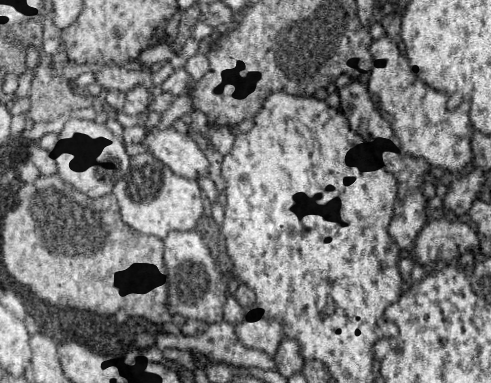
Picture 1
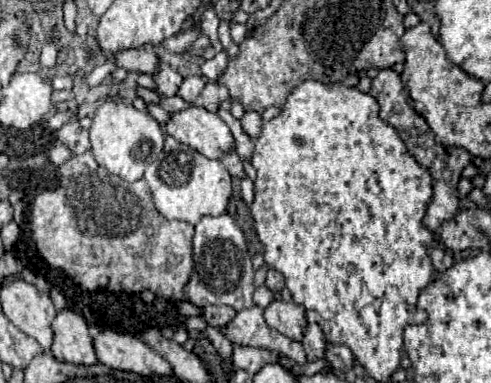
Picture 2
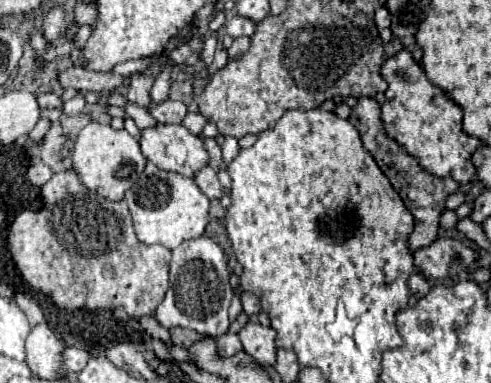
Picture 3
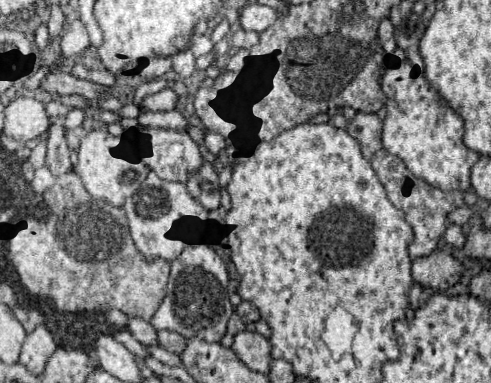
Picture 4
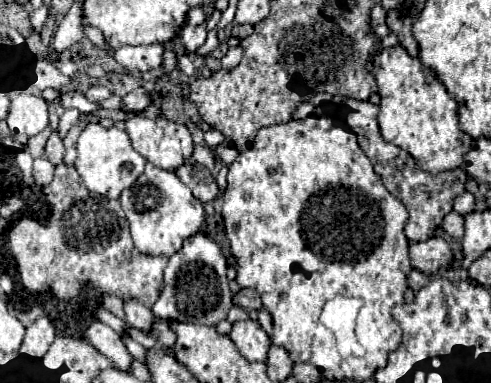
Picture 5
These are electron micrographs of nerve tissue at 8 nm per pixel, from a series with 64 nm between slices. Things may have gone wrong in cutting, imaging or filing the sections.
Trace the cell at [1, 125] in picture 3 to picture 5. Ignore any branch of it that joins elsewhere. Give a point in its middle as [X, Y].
[27, 114]

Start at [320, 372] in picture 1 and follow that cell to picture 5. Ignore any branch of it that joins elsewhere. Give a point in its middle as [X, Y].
[308, 375]

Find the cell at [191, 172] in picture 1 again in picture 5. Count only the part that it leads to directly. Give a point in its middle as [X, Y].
[168, 144]

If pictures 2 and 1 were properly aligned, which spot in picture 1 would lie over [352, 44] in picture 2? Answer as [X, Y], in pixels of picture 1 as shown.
[316, 56]

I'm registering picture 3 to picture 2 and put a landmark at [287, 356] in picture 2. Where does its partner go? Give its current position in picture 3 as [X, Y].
[263, 381]

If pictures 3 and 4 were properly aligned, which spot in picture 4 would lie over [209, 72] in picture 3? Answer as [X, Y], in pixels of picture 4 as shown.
[213, 81]

